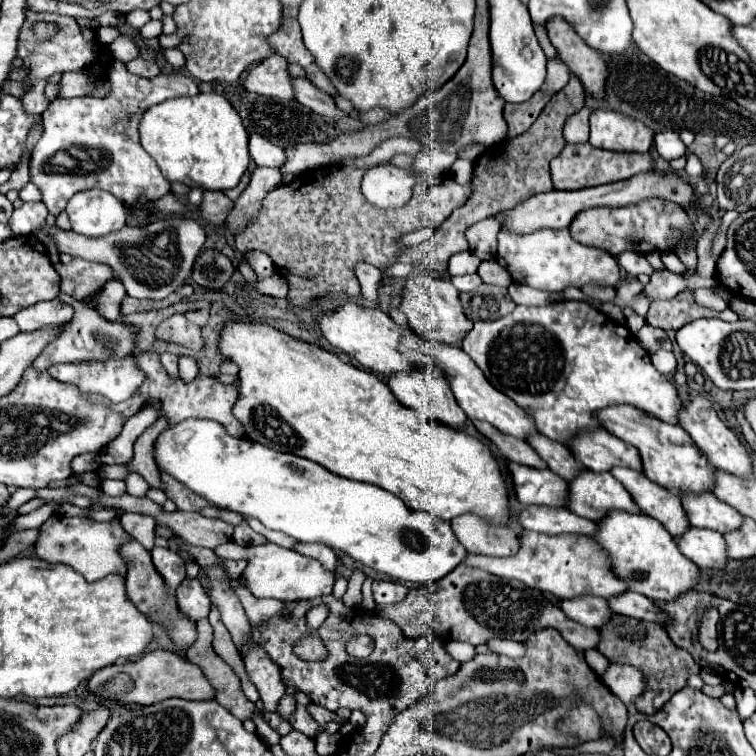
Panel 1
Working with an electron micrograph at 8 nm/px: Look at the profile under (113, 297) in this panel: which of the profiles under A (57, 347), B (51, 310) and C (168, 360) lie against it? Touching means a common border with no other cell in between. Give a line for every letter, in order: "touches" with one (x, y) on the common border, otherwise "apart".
A: touches (106, 318)
B: apart
C: apart

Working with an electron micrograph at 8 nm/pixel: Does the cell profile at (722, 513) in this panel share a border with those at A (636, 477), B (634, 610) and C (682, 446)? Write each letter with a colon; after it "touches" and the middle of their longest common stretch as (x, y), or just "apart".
A: touches (683, 510)
B: apart
C: touches (694, 492)

